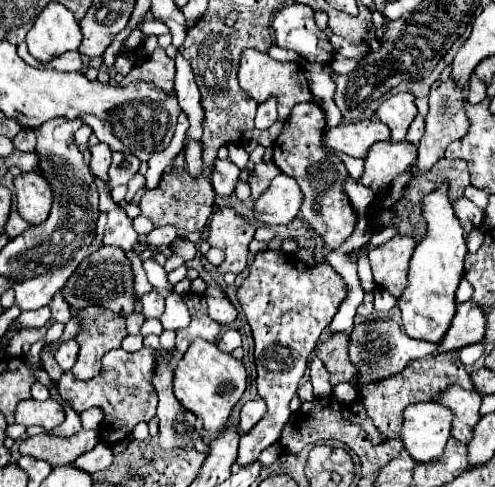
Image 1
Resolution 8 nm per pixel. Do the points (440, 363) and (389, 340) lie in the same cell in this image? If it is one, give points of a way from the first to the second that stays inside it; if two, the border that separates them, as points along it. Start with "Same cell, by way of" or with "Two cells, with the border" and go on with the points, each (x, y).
Two cells, with the border (360, 395), (371, 384), (399, 375), (407, 367), (407, 364), (413, 360), (418, 360), (434, 353)

